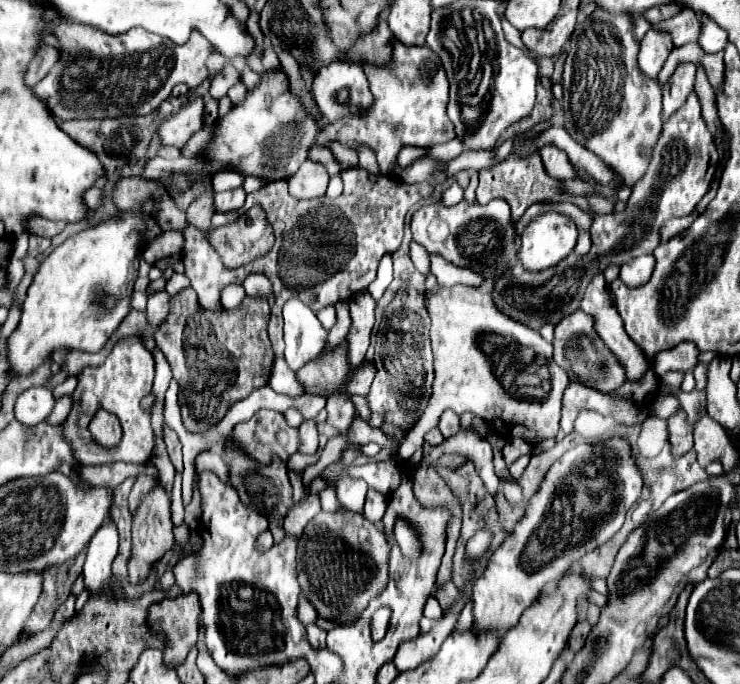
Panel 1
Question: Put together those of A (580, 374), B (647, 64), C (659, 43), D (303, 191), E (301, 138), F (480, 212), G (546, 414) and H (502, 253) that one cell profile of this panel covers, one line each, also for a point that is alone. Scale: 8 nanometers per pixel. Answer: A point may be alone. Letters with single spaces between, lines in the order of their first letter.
A
B C
D
E
F H
G

